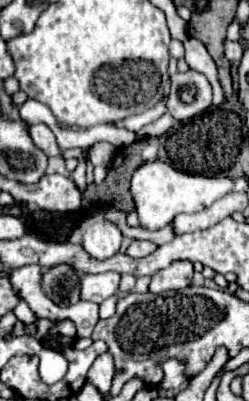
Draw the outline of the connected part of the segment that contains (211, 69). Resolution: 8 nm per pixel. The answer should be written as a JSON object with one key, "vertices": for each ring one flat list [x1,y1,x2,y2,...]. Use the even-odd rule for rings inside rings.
{"vertices":[[186,38,184,48,186,48,184,60,188,60,188,64,190,64,192,70,202,72,210,80,210,84,214,88,214,102,220,104,224,100,224,96,222,96,222,88,220,88,220,82,218,82,218,76,216,76,214,60,210,58,206,46,198,38]]}

